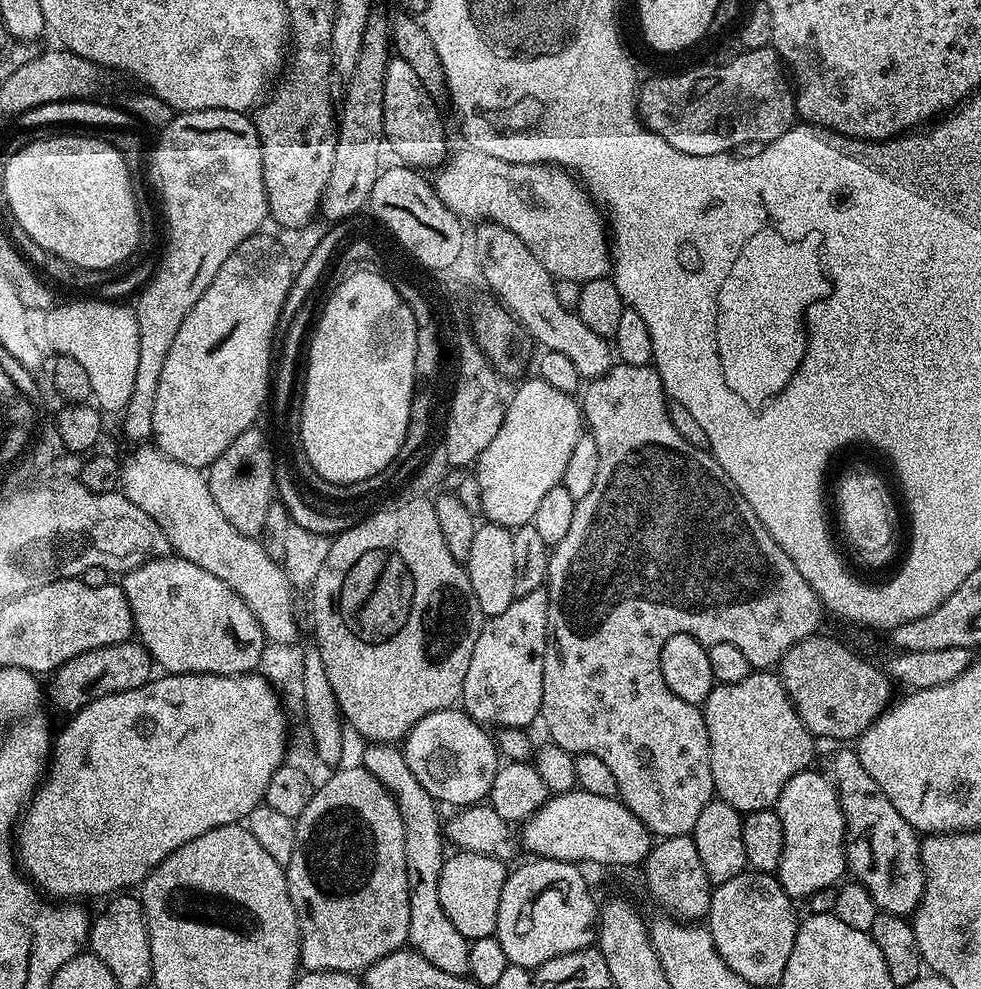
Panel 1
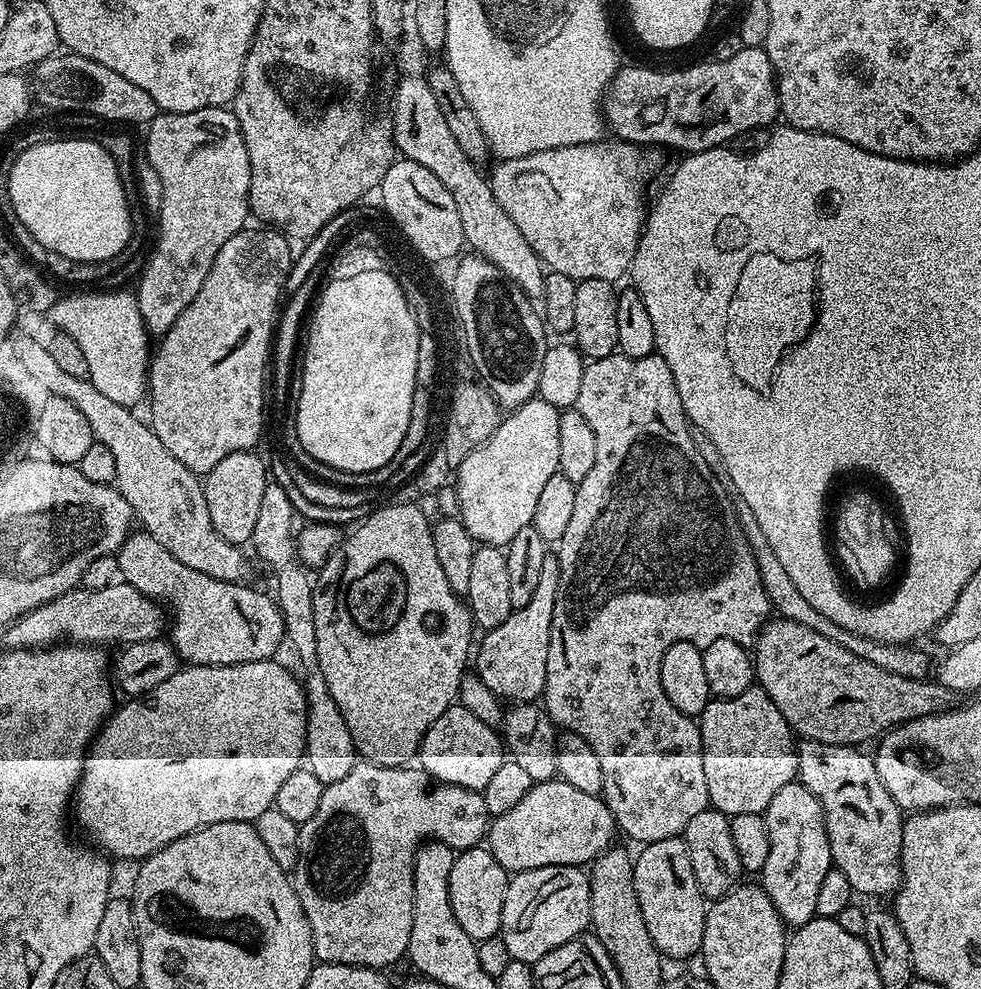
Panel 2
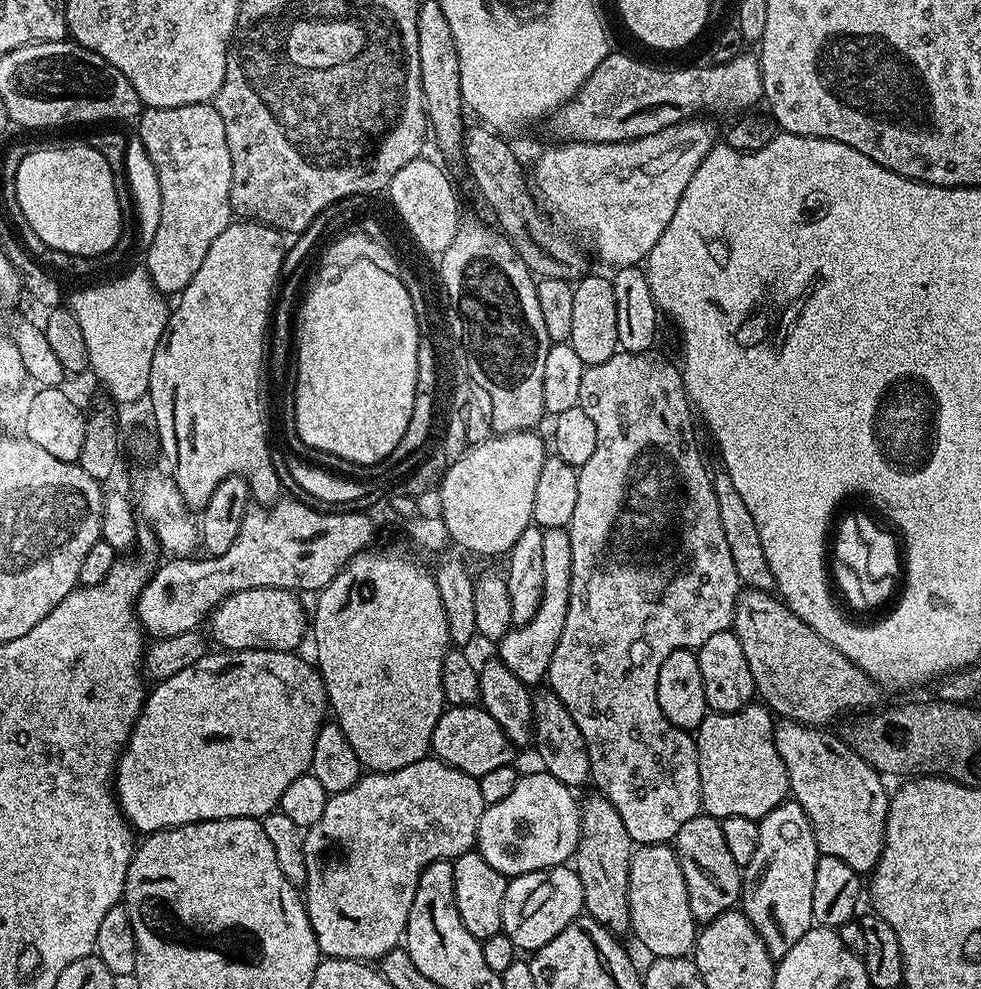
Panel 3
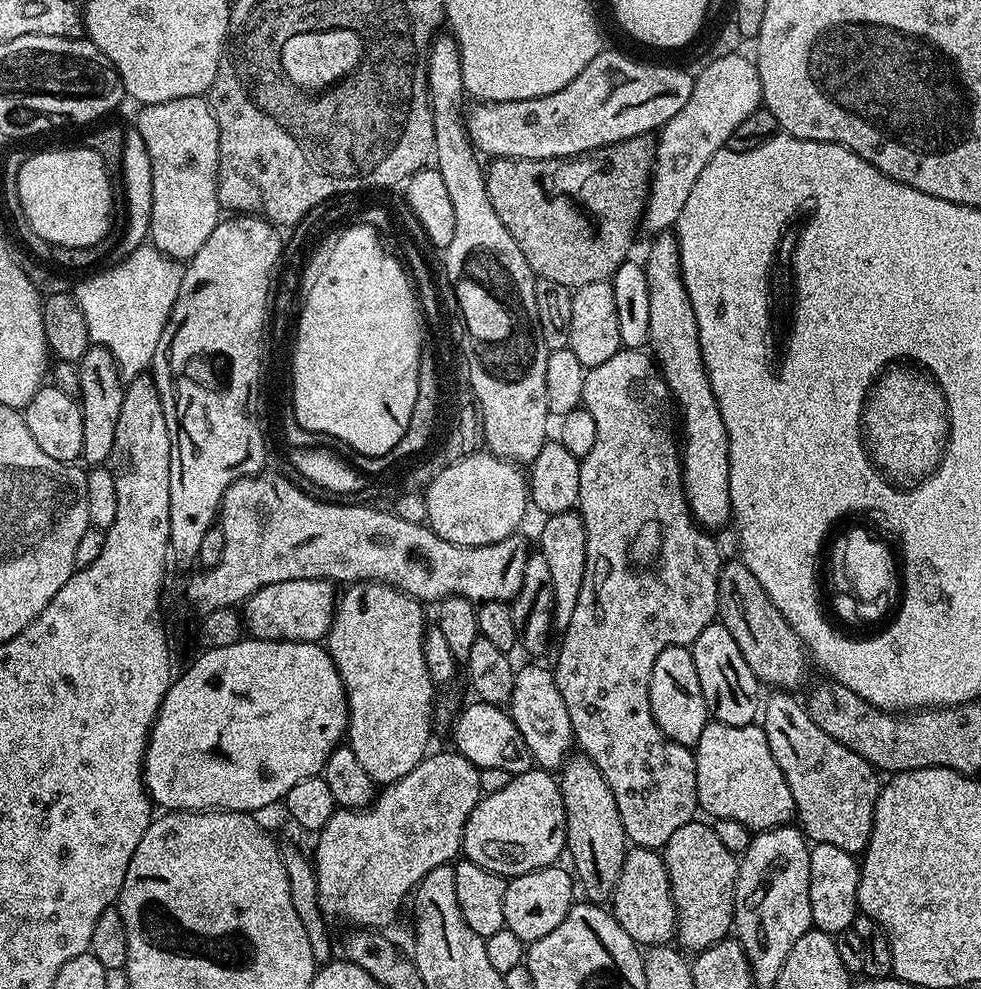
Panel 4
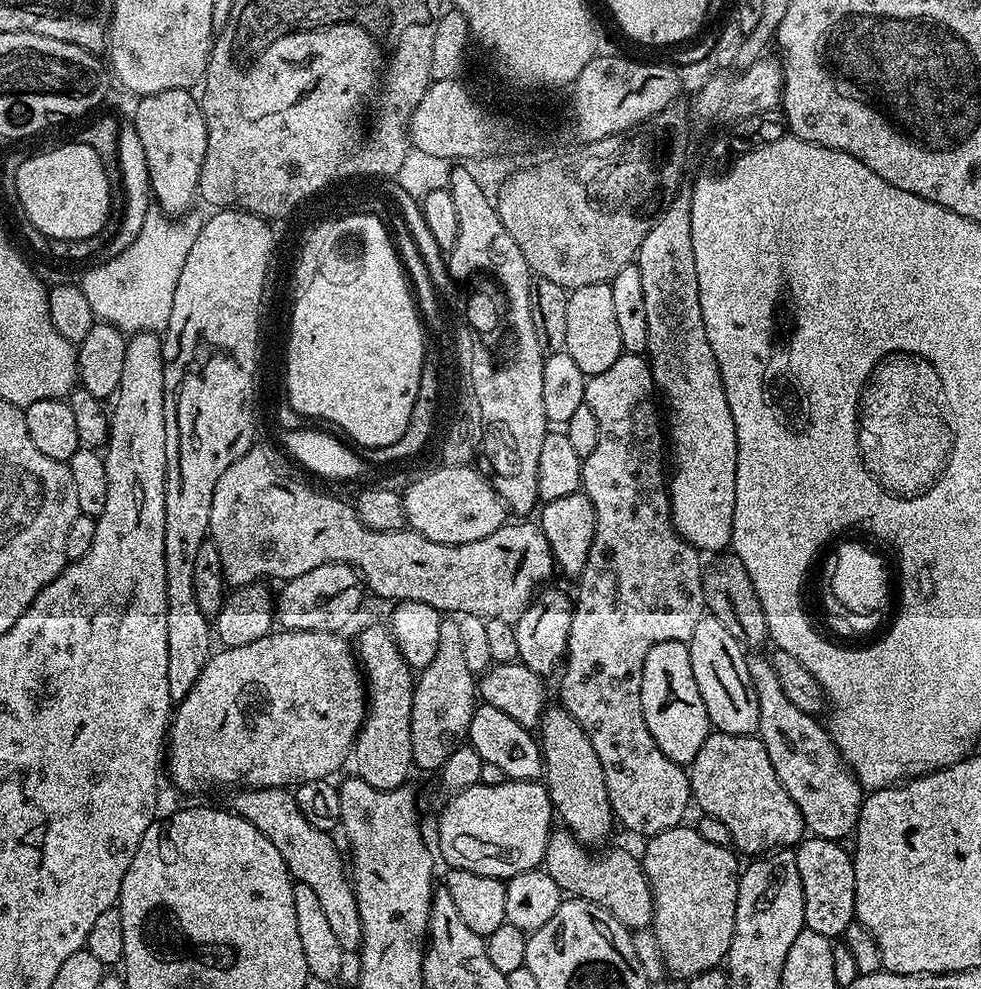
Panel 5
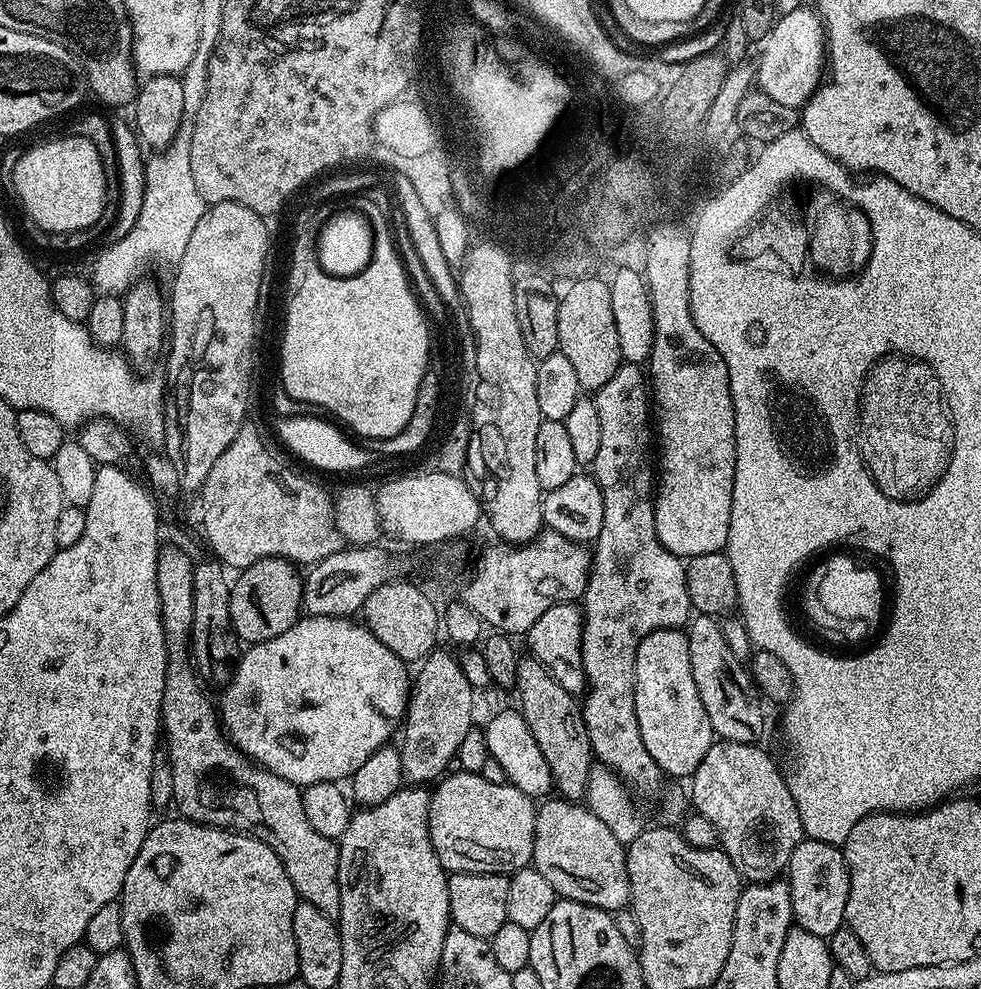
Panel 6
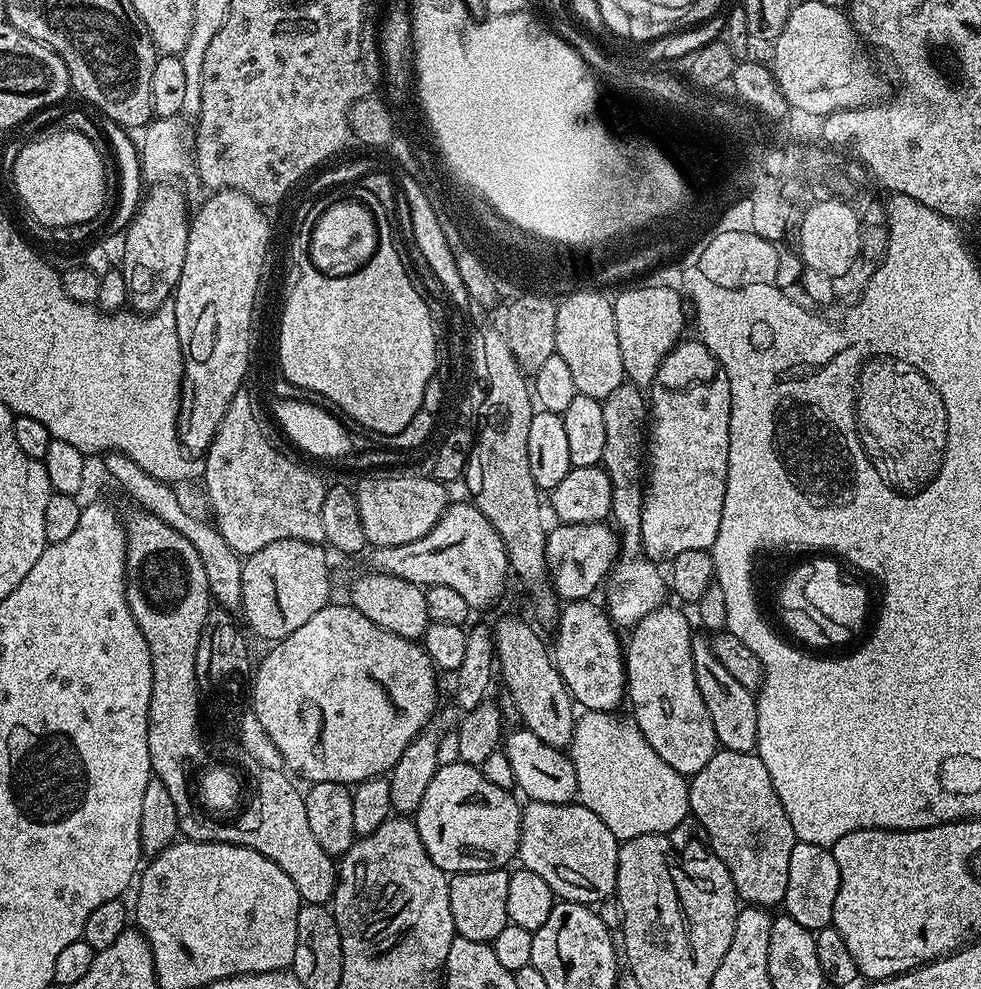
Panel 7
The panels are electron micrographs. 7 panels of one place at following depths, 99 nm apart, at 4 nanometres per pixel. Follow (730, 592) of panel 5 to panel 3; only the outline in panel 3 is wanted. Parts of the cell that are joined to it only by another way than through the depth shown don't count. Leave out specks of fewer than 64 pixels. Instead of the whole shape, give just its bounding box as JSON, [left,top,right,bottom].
[732,587,881,726]

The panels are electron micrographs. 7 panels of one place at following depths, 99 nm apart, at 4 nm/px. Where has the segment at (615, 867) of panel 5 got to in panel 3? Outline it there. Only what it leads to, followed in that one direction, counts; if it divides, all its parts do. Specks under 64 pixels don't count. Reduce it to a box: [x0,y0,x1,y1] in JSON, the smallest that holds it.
[628,844,698,957]

